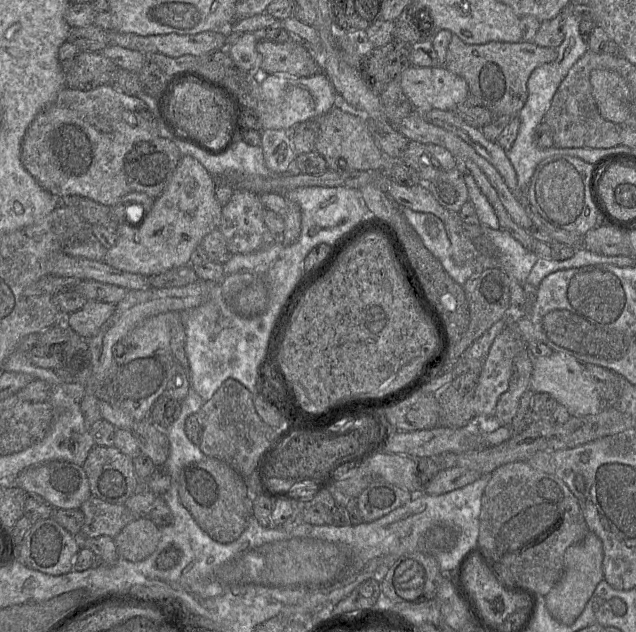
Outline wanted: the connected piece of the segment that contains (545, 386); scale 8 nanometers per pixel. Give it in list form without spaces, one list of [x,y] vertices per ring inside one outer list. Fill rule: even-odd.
[[[553,351],[550,356],[533,359],[530,389],[534,393],[540,392],[551,395],[557,403],[567,409],[570,416],[582,417],[595,414],[604,406],[597,385],[586,373],[583,364],[564,353]]]

